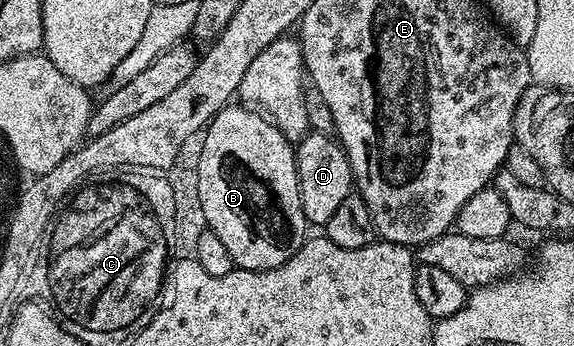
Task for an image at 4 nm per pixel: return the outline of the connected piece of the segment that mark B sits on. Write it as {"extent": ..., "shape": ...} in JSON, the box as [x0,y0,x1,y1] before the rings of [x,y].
{"extent":[196,105,308,271],"shape":[[[227,105],[210,120],[205,128],[202,139],[202,152],[198,155],[198,191],[196,198],[200,201],[200,205],[204,209],[204,217],[209,230],[216,233],[216,237],[220,237],[220,241],[224,241],[224,246],[228,249],[228,254],[232,256],[235,268],[244,271],[267,271],[273,267],[284,265],[284,261],[288,261],[294,256],[302,244],[308,238],[308,224],[304,217],[304,209],[300,205],[300,185],[298,184],[298,160],[296,158],[295,148],[289,139],[284,137],[284,133],[280,133],[280,129],[265,114],[259,113],[257,110],[251,109],[249,106],[234,107],[235,105]]]}

